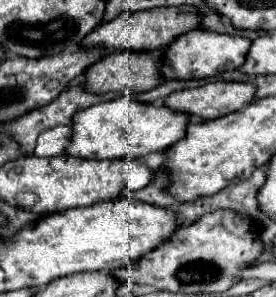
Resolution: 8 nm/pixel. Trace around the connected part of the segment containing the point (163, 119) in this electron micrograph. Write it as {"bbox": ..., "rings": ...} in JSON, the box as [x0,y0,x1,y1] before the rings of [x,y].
{"bbox":[65,98,189,160],"rings":[[[117,98],[111,102],[103,102],[91,106],[83,112],[77,112],[71,120],[71,138],[69,146],[65,148],[65,156],[87,158],[87,160],[115,160],[115,158],[141,158],[149,152],[167,150],[171,144],[185,136],[189,116],[177,114],[167,106],[151,106],[141,104],[129,98]]]}

